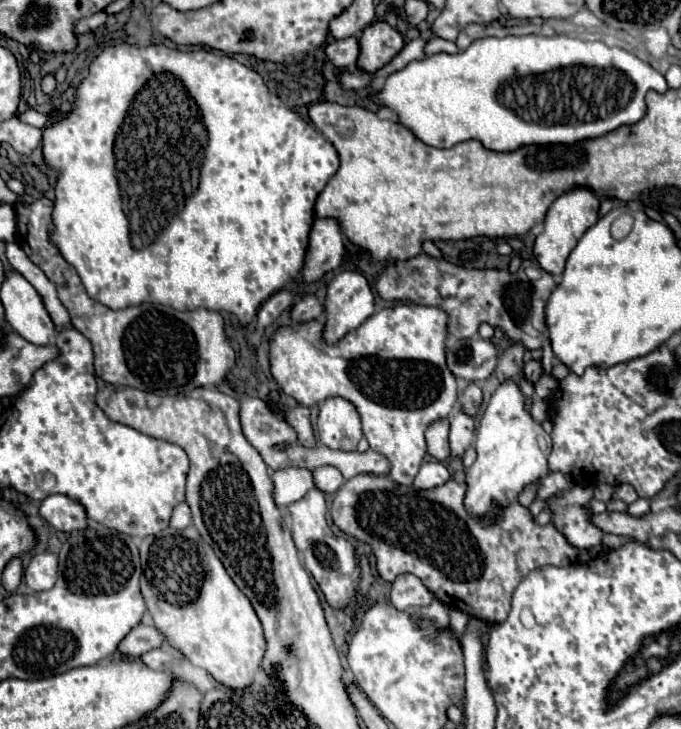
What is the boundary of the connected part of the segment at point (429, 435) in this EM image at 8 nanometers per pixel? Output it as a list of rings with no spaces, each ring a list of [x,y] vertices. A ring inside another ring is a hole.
[[[448,419],[434,421],[434,423],[426,429],[426,447],[428,447],[428,453],[430,453],[434,459],[438,459],[438,461],[448,459],[448,455],[450,455],[448,429],[450,429]]]

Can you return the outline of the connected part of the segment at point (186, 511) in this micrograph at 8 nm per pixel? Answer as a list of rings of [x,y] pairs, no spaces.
[[[186,503],[176,505],[176,509],[172,511],[172,519],[170,519],[170,527],[174,529],[184,529],[192,525],[192,515],[190,515],[190,507]]]

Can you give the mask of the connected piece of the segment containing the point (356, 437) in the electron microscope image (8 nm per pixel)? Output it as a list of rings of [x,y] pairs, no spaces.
[[[328,397],[320,405],[318,437],[330,449],[356,451],[362,439],[362,425],[356,407],[344,397]]]

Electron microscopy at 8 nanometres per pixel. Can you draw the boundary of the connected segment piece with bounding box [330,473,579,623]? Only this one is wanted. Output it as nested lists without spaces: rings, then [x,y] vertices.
[[[360,473],[352,479],[348,479],[338,491],[336,491],[336,497],[334,497],[334,503],[332,503],[332,521],[334,525],[344,531],[346,535],[370,545],[374,557],[376,557],[376,571],[378,575],[384,579],[384,581],[394,581],[400,573],[412,573],[416,577],[420,577],[424,581],[424,585],[438,597],[446,603],[446,595],[454,601],[454,605],[460,605],[462,611],[466,611],[468,615],[474,615],[474,617],[480,617],[488,623],[502,623],[506,617],[508,617],[508,611],[510,611],[510,599],[512,599],[512,593],[516,589],[516,585],[526,577],[526,573],[530,573],[532,569],[538,569],[542,565],[556,565],[556,567],[566,567],[570,563],[574,563],[574,560],[578,558],[578,551],[566,541],[566,537],[552,525],[538,525],[534,521],[534,515],[530,513],[528,507],[522,507],[520,503],[512,503],[508,507],[502,507],[496,503],[496,509],[498,509],[498,515],[494,517],[492,523],[486,523],[482,521],[480,517],[474,517],[472,513],[468,513],[464,509],[464,493],[466,493],[466,485],[464,481],[456,481],[456,479],[448,479],[444,485],[438,485],[438,487],[432,487],[432,489],[414,489],[414,487],[406,487],[406,485],[396,485],[388,475],[372,475],[372,473]]]

